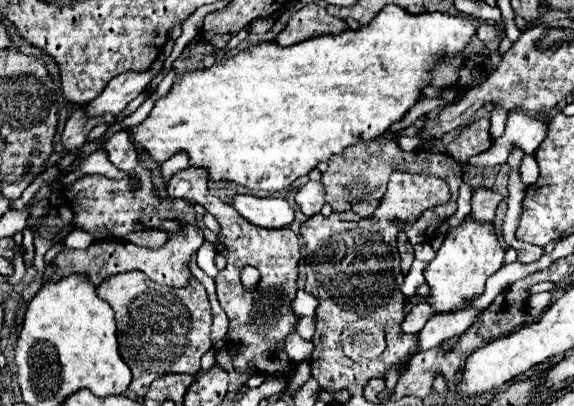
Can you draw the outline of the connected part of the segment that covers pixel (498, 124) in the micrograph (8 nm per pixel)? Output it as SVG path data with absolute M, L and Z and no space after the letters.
M494 105L494 111L490 115L490 121L492 121L492 127L490 127L490 133L492 137L500 137L504 133L504 127L506 127L506 109L502 109L500 105Z

